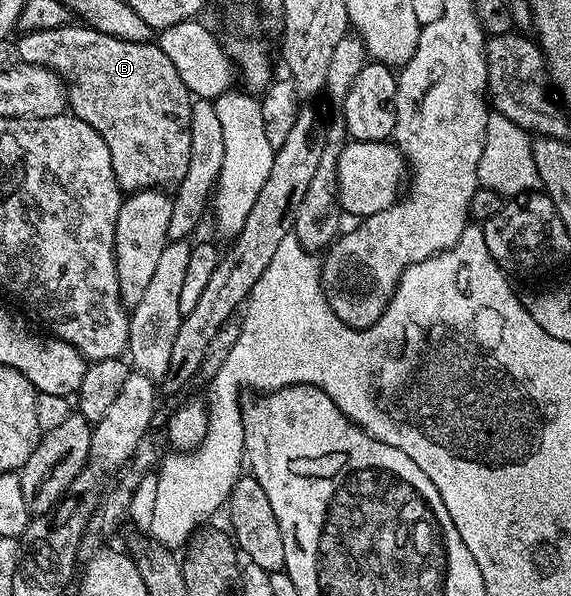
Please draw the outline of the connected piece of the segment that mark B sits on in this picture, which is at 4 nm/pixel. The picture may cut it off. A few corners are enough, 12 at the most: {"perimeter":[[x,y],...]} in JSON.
{"perimeter":[[22,34],[123,192],[174,188],[192,95],[153,41]]}

